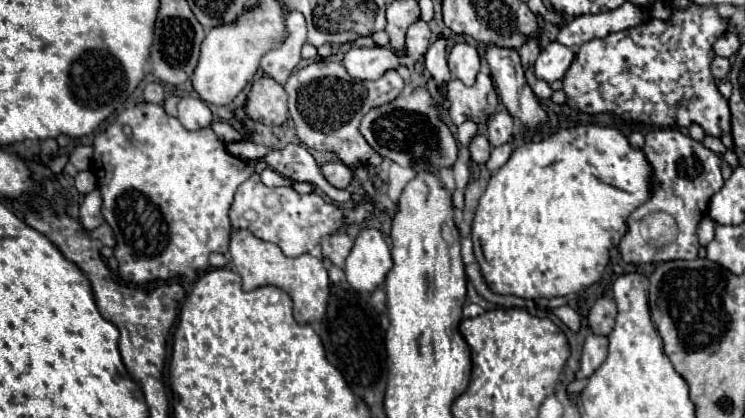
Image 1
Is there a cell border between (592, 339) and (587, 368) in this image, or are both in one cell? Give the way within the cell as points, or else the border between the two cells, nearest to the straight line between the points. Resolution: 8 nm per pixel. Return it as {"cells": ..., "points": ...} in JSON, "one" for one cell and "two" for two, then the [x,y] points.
{"cells":"one","points":[[585,359]]}

